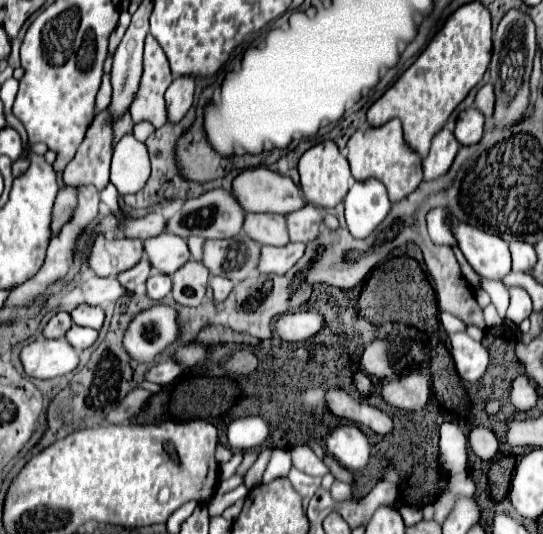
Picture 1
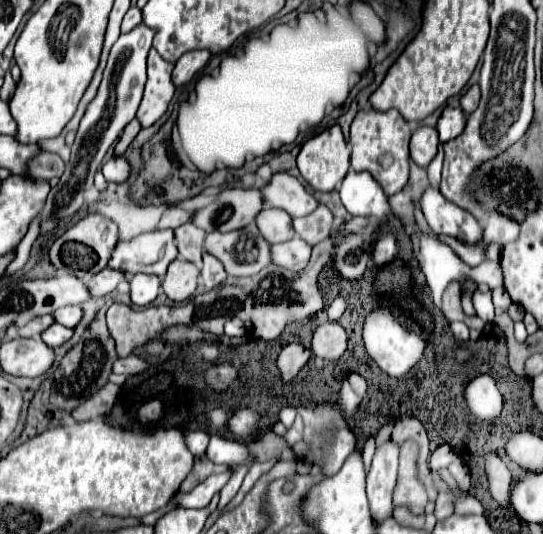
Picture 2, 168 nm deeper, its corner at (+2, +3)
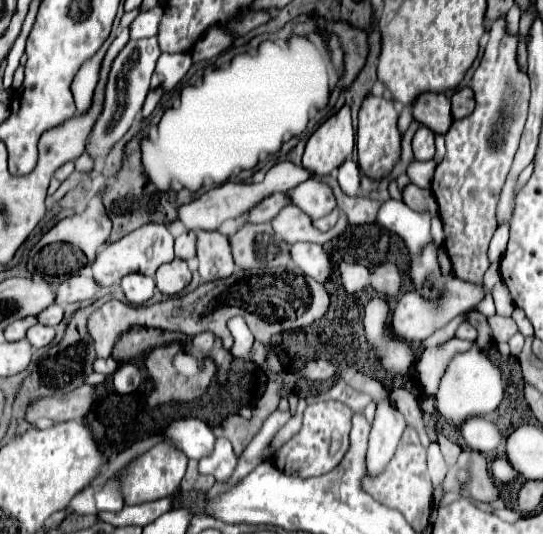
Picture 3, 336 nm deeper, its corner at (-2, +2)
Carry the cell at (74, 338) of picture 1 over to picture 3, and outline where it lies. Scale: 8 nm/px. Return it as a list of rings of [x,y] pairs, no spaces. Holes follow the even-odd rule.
[[[42,324],[32,326],[32,328],[28,330],[28,334],[26,334],[28,342],[30,342],[34,348],[44,348],[44,346],[48,346],[48,344],[54,340],[54,336],[56,336],[56,330],[54,330],[52,326],[42,326]]]

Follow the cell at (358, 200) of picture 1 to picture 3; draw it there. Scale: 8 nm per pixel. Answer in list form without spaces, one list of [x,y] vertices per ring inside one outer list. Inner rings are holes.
[[[346,160],[340,168],[338,168],[338,184],[342,188],[342,192],[350,198],[358,198],[360,196],[360,168],[356,162]]]

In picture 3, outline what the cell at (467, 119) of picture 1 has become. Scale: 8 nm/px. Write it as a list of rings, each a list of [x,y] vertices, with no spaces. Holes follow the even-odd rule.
[[[422,94],[414,102],[414,118],[434,130],[436,134],[446,134],[454,118],[450,110],[450,100],[444,94]]]

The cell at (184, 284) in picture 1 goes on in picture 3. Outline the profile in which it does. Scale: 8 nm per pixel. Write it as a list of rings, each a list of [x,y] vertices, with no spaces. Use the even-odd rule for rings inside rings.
[[[176,258],[170,264],[162,264],[156,272],[156,286],[162,294],[168,294],[168,296],[180,294],[190,282],[192,282],[192,272],[188,264],[180,258]]]

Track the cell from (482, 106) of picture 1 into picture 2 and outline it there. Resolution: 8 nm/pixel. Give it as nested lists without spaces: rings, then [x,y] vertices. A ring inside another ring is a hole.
[[[472,85],[462,97],[460,97],[460,107],[466,115],[470,115],[476,107],[478,107],[478,97],[480,97],[480,89],[478,85]]]

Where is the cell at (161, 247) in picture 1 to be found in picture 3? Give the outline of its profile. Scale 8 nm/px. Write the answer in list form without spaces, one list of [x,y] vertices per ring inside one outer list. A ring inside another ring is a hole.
[[[146,224],[146,226],[140,226],[138,230],[130,232],[128,236],[120,238],[118,242],[112,242],[108,244],[106,248],[102,248],[92,264],[92,272],[94,272],[94,278],[100,286],[112,286],[116,282],[120,282],[124,276],[132,274],[132,272],[140,272],[140,274],[146,274],[146,276],[154,276],[158,266],[166,264],[166,262],[172,262],[174,260],[174,238],[172,234],[166,230],[164,224]]]

